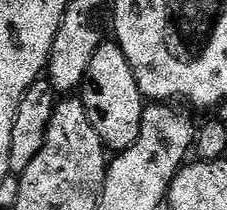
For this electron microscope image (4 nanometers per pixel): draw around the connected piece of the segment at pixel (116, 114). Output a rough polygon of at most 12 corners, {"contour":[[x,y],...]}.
{"contour":[[101,42],[82,85],[105,149],[134,146],[146,101],[115,42]]}

